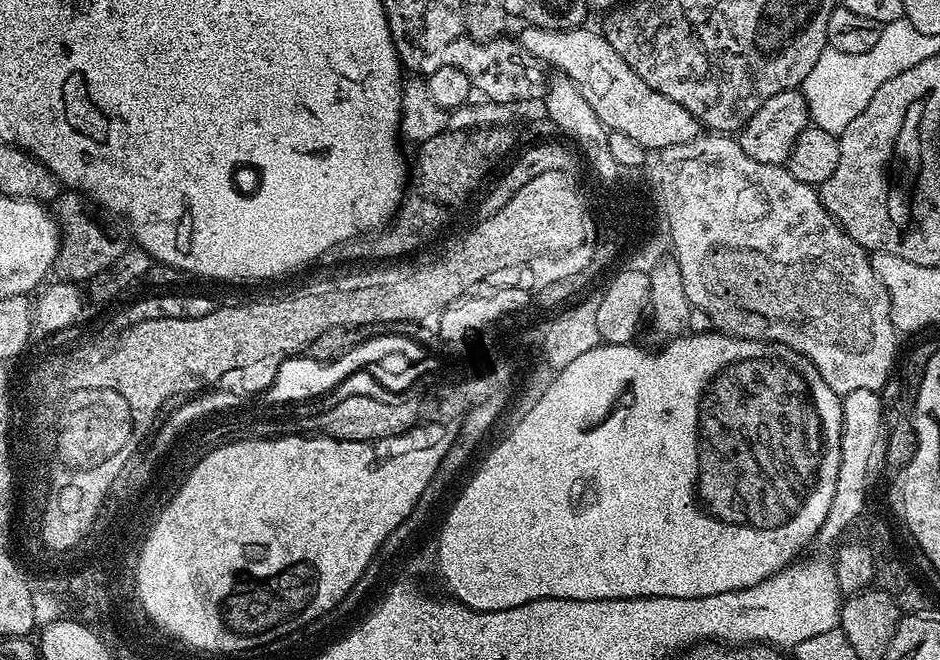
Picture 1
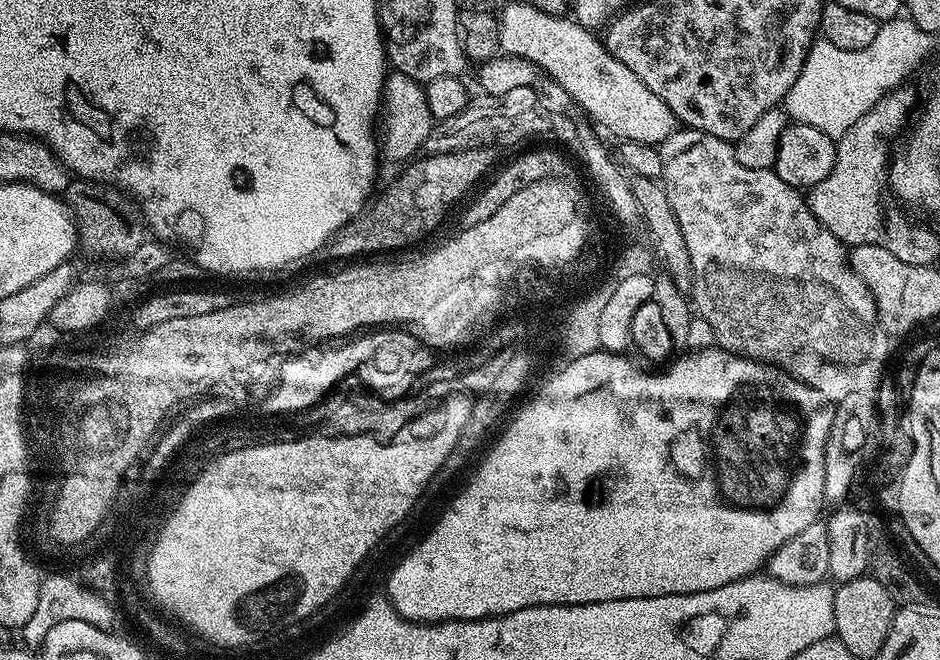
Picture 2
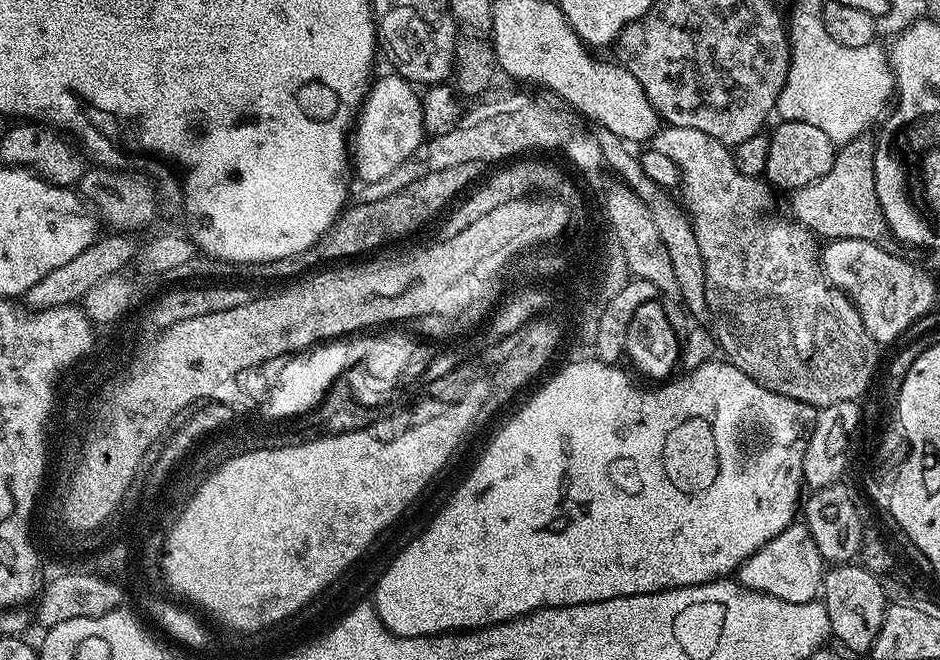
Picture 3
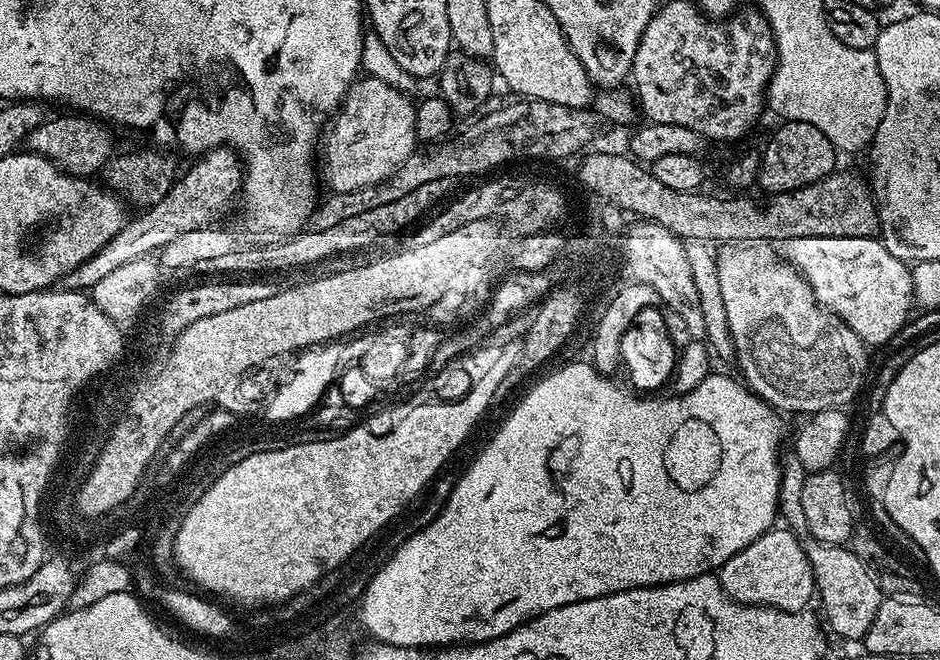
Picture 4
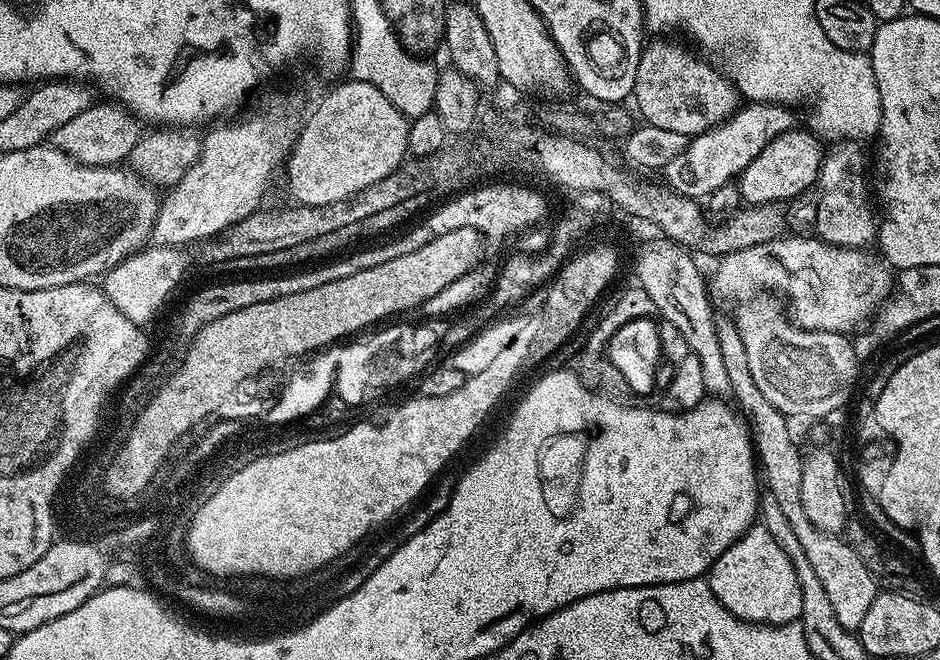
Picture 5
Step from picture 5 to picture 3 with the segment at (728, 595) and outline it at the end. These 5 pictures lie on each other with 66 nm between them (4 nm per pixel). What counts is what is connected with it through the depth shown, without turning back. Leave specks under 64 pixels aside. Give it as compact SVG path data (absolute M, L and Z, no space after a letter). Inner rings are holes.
M794 522L782 534L764 543L750 558L737 569L737 581L745 588L756 592L769 593L786 602L801 604L815 599L823 585L826 562L818 553L818 546L809 532L807 523Z

